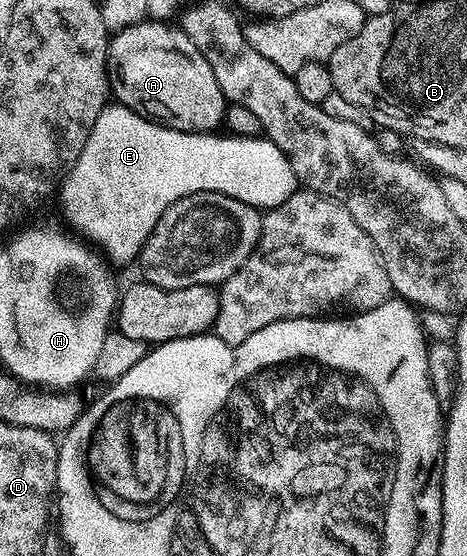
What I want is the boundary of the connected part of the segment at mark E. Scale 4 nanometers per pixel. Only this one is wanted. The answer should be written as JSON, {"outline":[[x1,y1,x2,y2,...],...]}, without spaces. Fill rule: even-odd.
{"outline":[[107,103,100,111,96,123,92,123,84,151,80,151,80,159,76,159,60,189,60,197,62,193,62,201,70,212,71,221,102,243,101,248,111,262,130,261,141,254,160,215,164,215,164,211,168,211,168,207,181,197,193,193,223,193,232,199,240,199,240,203,248,203,259,211,265,211,287,201,299,188,288,159,280,147,269,144,265,136,217,137,218,135,214,131,181,133,179,129,170,129,156,121,149,121,128,107]]}

